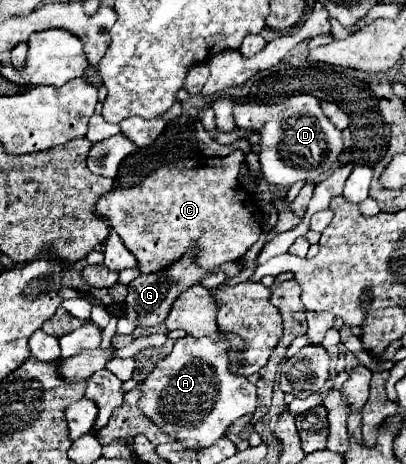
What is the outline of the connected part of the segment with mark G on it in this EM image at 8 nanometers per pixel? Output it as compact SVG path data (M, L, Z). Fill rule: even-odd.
M190 251L188 255L184 255L180 261L176 261L174 265L170 265L166 271L160 273L152 273L152 275L138 275L130 285L128 285L128 295L126 295L126 319L132 321L136 327L154 327L158 323L162 323L174 303L174 299L188 287L196 285L198 279L206 273L204 269L196 267L192 263L192 257L196 255L196 251Z

